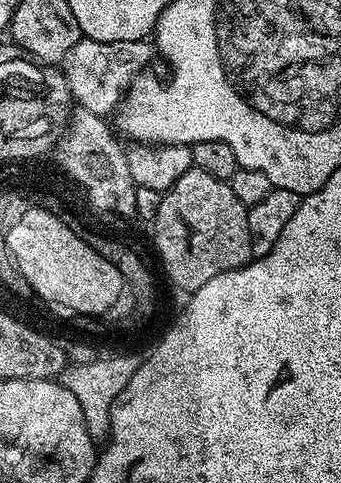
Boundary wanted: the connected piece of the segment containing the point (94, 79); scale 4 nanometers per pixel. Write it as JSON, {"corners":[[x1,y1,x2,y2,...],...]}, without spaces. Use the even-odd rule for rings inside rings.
{"corners":[[82,38,67,53,63,70,65,80,73,94,74,104,89,109,102,117,109,117,121,106,125,92,133,80,142,74,141,71,155,57,155,47,149,39,139,41,95,41]]}

